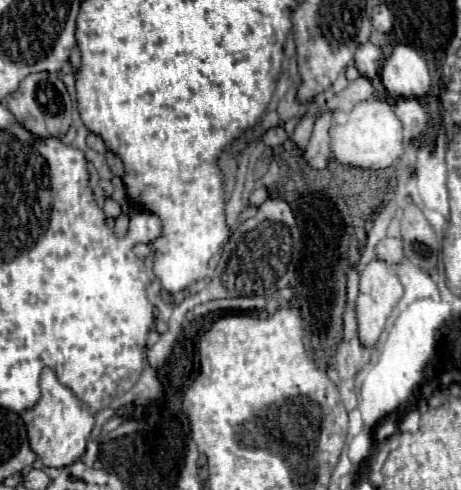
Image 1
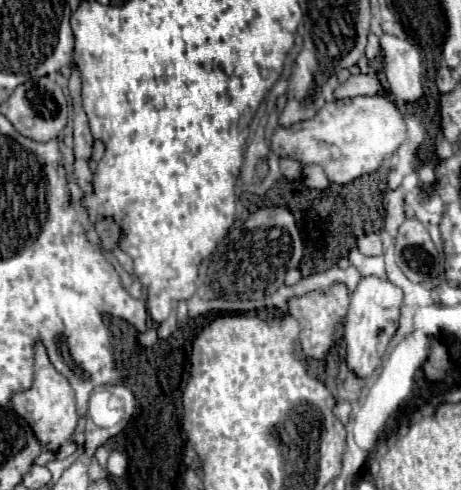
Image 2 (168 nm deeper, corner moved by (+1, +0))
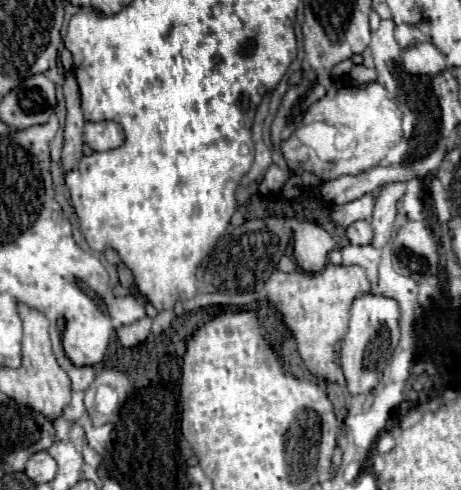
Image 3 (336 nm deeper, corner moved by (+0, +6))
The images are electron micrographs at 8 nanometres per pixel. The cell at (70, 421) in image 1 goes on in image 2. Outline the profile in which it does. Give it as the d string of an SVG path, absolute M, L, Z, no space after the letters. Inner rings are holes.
M42 342L34 344L34 382L28 390L16 392L12 396L12 408L32 426L40 444L50 450L56 450L58 446L62 446L62 442L70 440L70 436L74 434L74 428L78 424L74 390L70 388L68 380L48 360L48 354Z

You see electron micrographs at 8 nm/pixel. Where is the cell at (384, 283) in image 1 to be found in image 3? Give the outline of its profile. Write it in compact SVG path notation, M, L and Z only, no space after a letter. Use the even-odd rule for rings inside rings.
M379 292L359 294L349 308L349 332L341 344L341 370L347 378L347 388L351 394L369 392L381 378L383 368L387 366L393 348L399 344L399 320L401 310L397 300L383 296Z

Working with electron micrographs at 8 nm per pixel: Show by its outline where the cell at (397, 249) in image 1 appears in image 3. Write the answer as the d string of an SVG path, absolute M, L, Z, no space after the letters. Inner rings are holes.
M363 220L363 222L355 222L347 228L347 238L351 240L351 244L369 244L371 242L371 228L369 224Z

